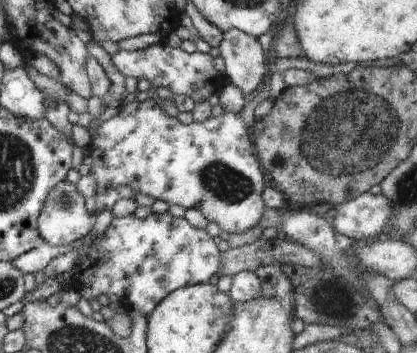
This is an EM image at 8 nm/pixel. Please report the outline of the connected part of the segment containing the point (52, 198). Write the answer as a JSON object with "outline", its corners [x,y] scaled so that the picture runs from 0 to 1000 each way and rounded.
{"outline":[[[161,510],[137,516],[108,561],[106,589],[89,618],[89,643],[96,669],[110,688],[129,700],[189,688],[221,652],[230,629],[228,606],[206,584],[201,558],[180,521]]]}

